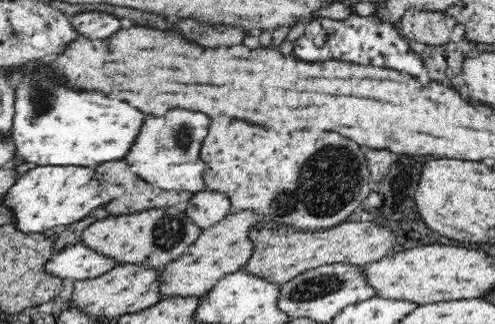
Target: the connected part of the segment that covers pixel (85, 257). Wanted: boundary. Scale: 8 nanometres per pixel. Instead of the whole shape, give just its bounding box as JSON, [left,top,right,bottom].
[43,244,115,280]

